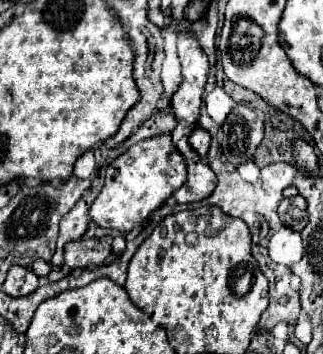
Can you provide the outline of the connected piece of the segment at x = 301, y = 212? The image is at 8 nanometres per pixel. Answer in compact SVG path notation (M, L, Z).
M301 195L283 199L279 205L279 219L293 231L303 231L307 225L307 201Z

